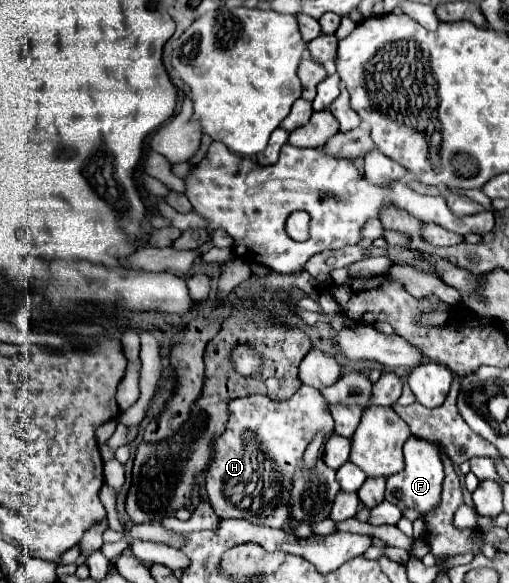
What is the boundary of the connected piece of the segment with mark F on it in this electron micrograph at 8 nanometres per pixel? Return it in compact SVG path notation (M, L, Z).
M409 439L403 447L405 455L405 469L397 475L391 475L387 479L385 499L389 503L395 503L399 509L417 509L421 515L433 511L441 501L441 485L445 479L443 473L443 461L439 449L425 439Z

